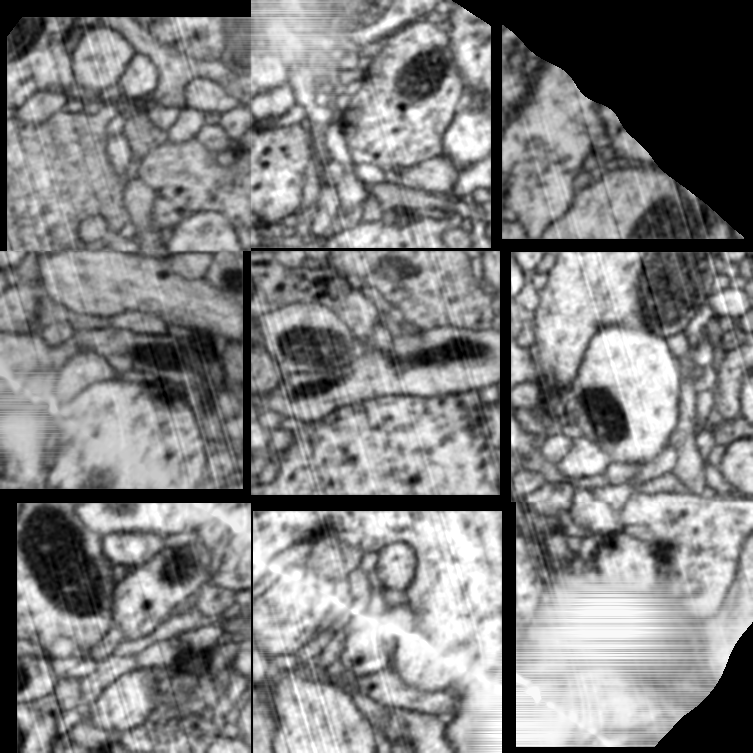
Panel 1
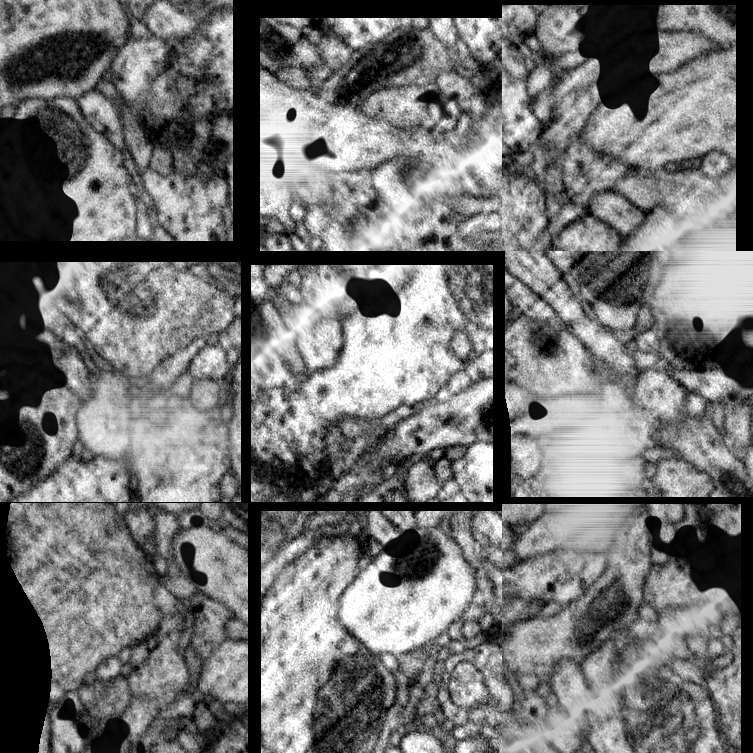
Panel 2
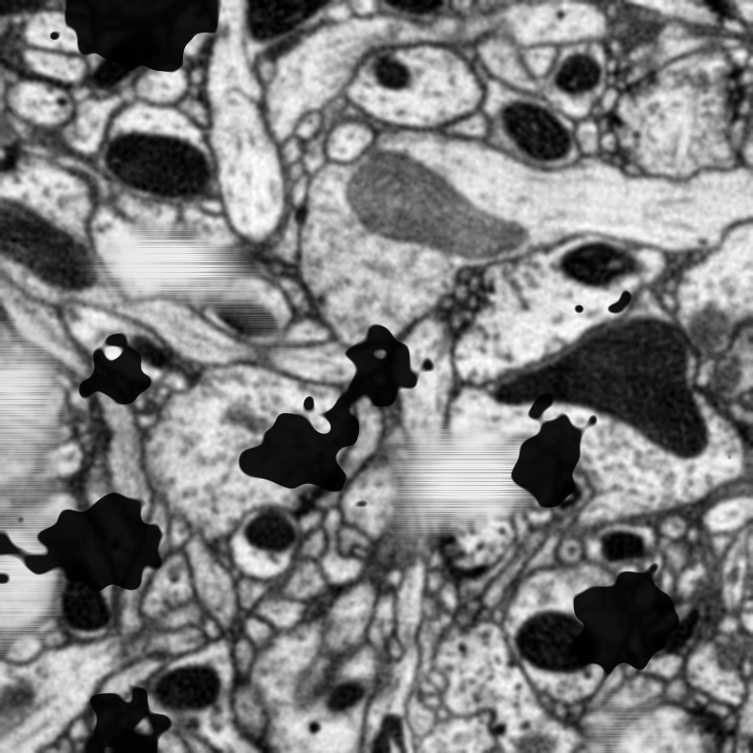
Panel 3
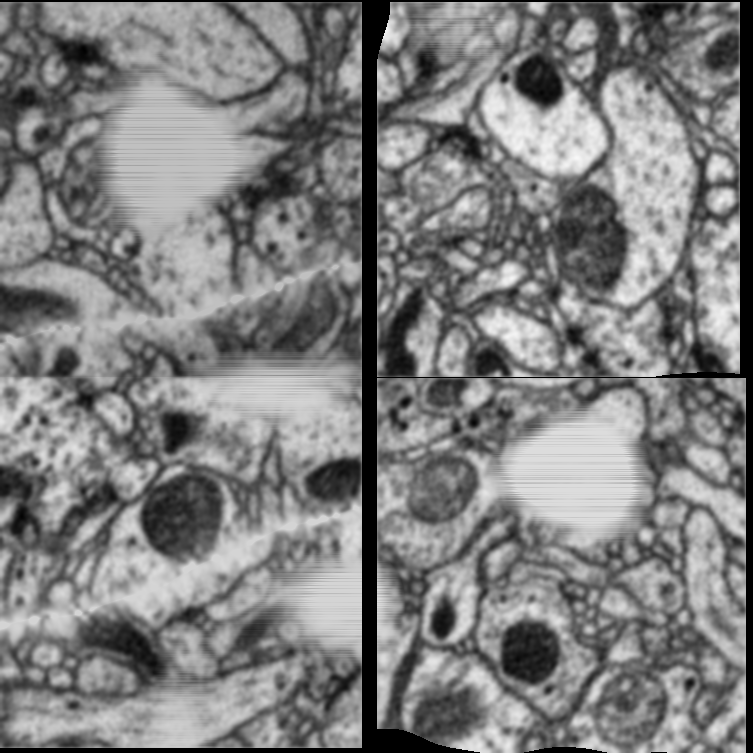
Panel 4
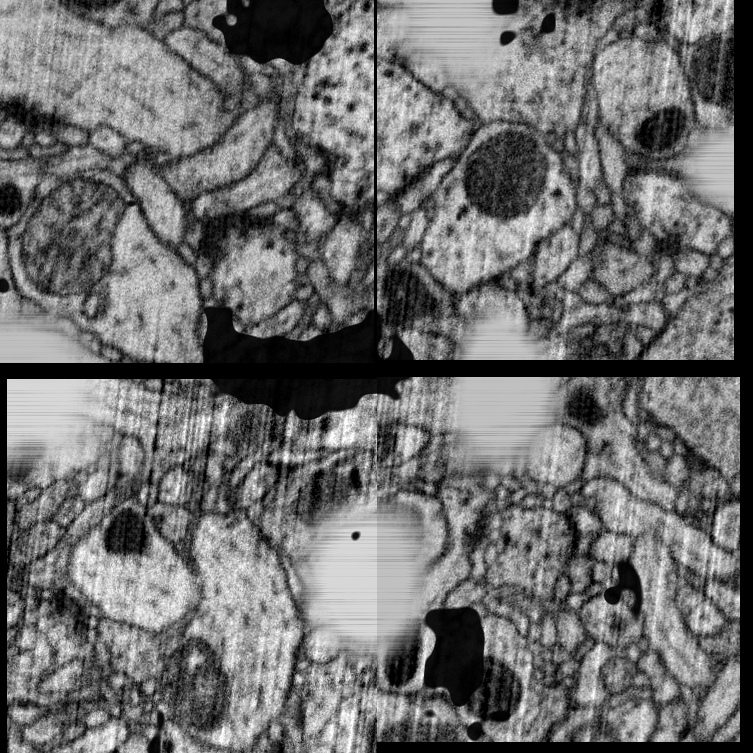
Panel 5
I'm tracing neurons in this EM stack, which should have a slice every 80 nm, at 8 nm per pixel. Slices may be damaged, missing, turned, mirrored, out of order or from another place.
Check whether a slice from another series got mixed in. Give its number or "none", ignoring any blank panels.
3

